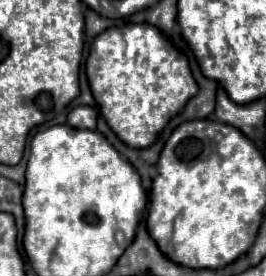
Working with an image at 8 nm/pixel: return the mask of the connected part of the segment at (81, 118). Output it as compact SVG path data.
M79 105L79 107L75 107L69 113L69 121L67 123L71 127L77 127L77 129L95 129L95 125L97 125L97 111L93 107Z

